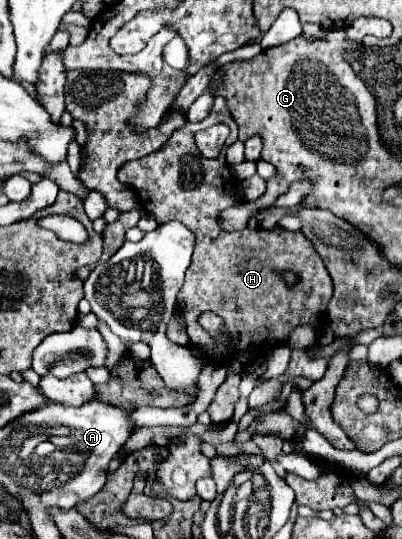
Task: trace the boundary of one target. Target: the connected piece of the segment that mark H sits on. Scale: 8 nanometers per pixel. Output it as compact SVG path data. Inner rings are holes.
M220 97L214 99L210 117L176 129L162 149L120 167L118 179L136 189L142 207L152 213L158 223L176 219L196 235L196 248L186 271L186 281L178 293L178 311L184 315L188 337L206 347L214 339L210 339L210 335L198 325L198 315L204 311L220 315L226 323L226 333L232 345L218 355L218 361L238 359L244 363L248 355L258 359L258 355L264 355L268 345L276 347L288 341L288 335L296 325L310 323L316 329L322 329L322 325L326 325L326 305L332 295L332 279L322 257L300 231L284 233L276 227L270 231L244 229L224 233L220 229L218 213L236 205L230 195L234 175L224 159L224 149L216 159L206 159L194 143L196 131L216 123L226 123L228 127L234 127L234 133L238 133L238 125L228 115L226 101ZM278 269L294 269L298 283L288 287L282 277L276 275Z

